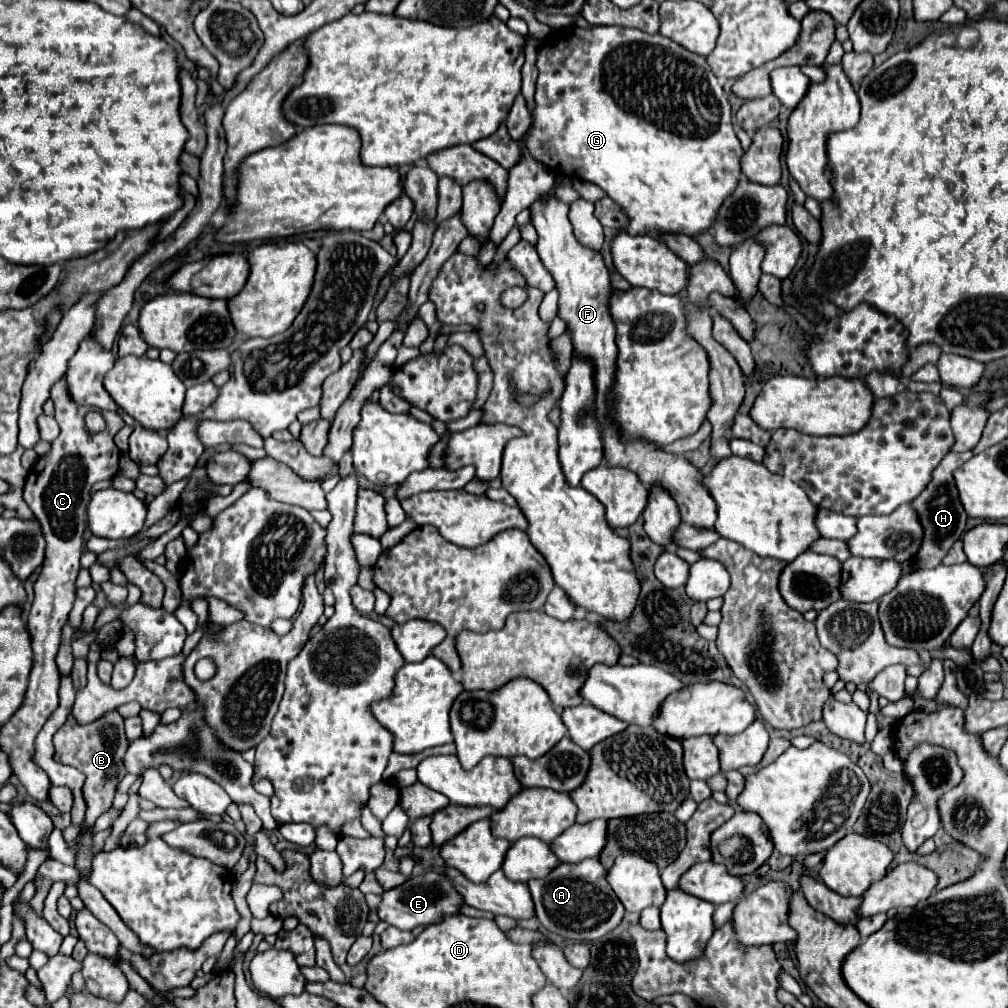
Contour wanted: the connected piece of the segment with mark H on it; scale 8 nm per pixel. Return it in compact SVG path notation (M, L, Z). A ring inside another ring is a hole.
M972 451L966 453L948 453L942 463L932 471L932 481L926 485L926 489L918 495L918 499L914 499L914 503L910 503L914 507L914 511L918 513L918 519L922 523L924 529L924 537L922 537L922 547L918 549L918 555L914 559L914 567L916 569L932 569L936 565L942 563L942 559L946 557L948 549L962 537L964 529L966 529L966 521L968 515L958 499L958 491L954 487L954 471L972 457Z

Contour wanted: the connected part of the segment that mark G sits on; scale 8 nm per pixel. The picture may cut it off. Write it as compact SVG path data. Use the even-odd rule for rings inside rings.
M596 25L592 29L568 27L568 29L562 29L560 33L558 31L550 33L544 39L544 43L540 45L536 67L538 67L538 81L536 81L534 125L530 129L530 135L524 137L532 157L542 161L552 171L562 173L564 177L586 179L586 181L602 187L606 191L606 195L612 197L630 217L630 227L626 227L626 231L630 235L652 233L656 239L660 239L660 235L664 235L664 233L682 233L682 235L694 237L694 235L704 233L712 227L712 221L718 215L718 207L736 189L738 177L742 175L740 157L744 151L740 147L740 141L738 141L734 129L732 129L730 103L728 103L724 89L718 83L716 75L710 71L706 57L686 51L682 45L674 43L672 39L668 39L660 33L650 35L650 33L620 27L620 25Z

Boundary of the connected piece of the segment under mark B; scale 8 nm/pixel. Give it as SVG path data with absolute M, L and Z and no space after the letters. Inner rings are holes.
M112 709L104 713L100 719L88 725L78 725L72 715L68 715L66 723L56 731L54 735L54 747L56 747L56 761L62 761L64 765L78 767L86 775L86 783L82 787L84 799L86 799L86 817L84 817L84 827L92 829L96 819L112 807L118 783L124 779L126 765L124 765L124 755L128 747L128 739L124 733L124 717ZM110 729L110 737L108 737Z

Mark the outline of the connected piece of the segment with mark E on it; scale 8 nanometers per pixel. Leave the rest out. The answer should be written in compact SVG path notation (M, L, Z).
M432 871L432 873L412 877L410 881L406 881L400 887L384 891L376 913L378 913L380 921L386 921L388 925L394 925L394 927L404 929L404 931L412 931L416 925L426 927L430 923L438 923L444 915L456 915L462 903L464 901L456 893L456 889L452 887L450 879L444 873L434 873Z

